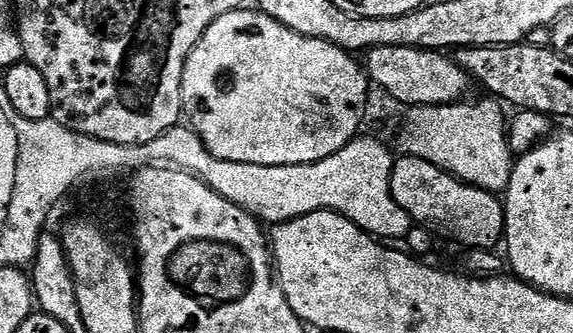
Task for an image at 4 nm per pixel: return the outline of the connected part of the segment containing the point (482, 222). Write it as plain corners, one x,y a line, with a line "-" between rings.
399,156
392,164
390,189
398,205
407,211
415,224
437,234
444,233
456,243
474,249
490,249
498,247
503,240
503,202
493,192
470,186
424,158

